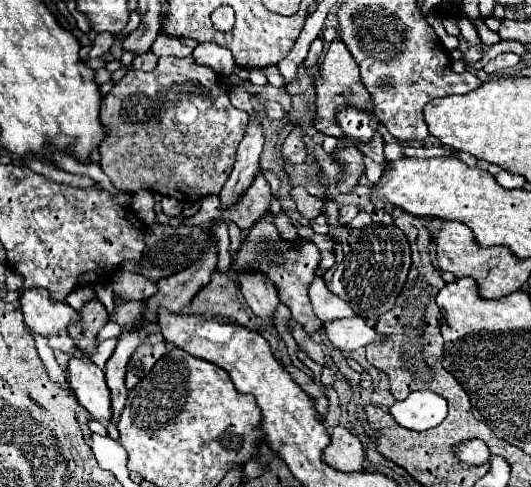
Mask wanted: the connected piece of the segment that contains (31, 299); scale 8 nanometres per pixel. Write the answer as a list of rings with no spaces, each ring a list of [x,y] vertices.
[[[20,289],[18,301],[24,323],[44,337],[56,335],[60,329],[78,321],[78,313],[68,303],[52,299],[46,289]]]

